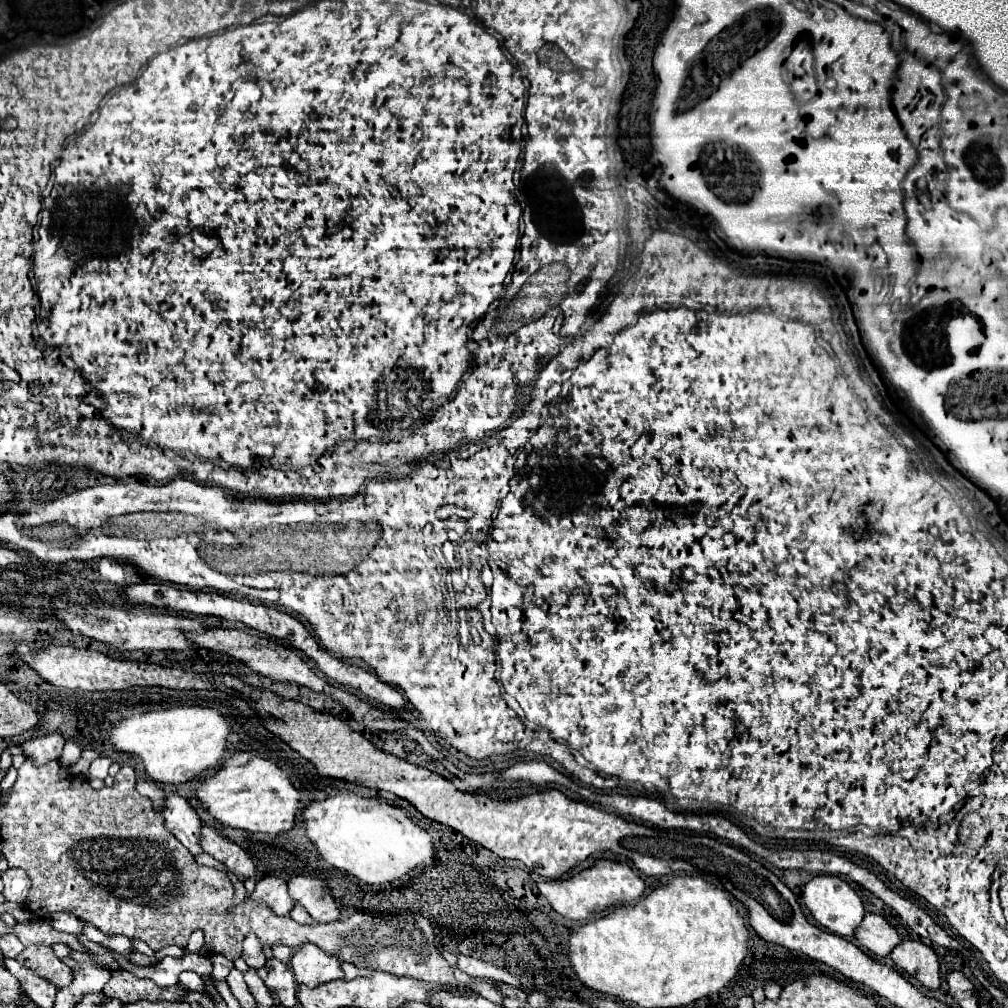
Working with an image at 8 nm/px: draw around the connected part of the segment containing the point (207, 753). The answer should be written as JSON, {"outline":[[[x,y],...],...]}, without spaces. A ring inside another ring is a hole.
{"outline":[[[173,707],[167,711],[133,715],[117,723],[111,731],[111,743],[115,751],[139,757],[151,781],[185,783],[221,765],[227,755],[229,733],[229,723],[213,707]]]}

